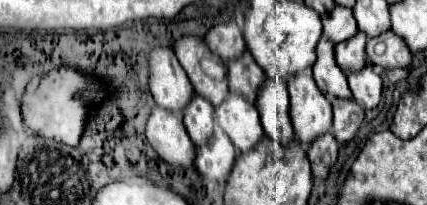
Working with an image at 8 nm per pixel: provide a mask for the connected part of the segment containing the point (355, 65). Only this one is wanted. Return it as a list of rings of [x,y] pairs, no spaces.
[[[358,32],[358,36],[354,36],[354,40],[346,40],[346,44],[338,44],[338,46],[334,48],[336,64],[340,66],[340,70],[342,70],[344,74],[360,72],[360,70],[366,66],[366,56],[364,56],[366,40],[368,40],[368,38]]]

